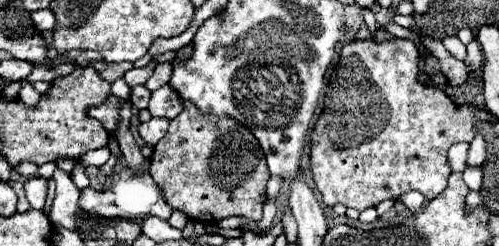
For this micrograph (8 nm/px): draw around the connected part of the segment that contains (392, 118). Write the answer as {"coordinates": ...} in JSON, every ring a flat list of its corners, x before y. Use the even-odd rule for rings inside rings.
{"coordinates":[[368,39,368,41,350,41,350,43,346,43,342,47,340,61,334,67,332,81,328,83,328,91,326,91,326,99,324,99,324,111,322,111,318,123,316,123,318,129,314,127,314,131,312,131,312,151,310,151,310,169,312,169,312,175,314,175,316,187,322,193,324,203,328,207,332,207,336,203,342,203,346,207,354,207,358,211,364,211,368,207,380,205,386,199,396,201,400,195,404,195,408,191,420,191,426,199,434,199,440,191,444,191,448,175,450,175,448,161,446,161,446,153,448,153,450,145,454,145,458,141,472,141,474,139,476,125,480,123,480,119,478,119,480,109,474,107,474,105,456,105,444,93,442,87,420,83,416,79,416,53,418,53,416,45,412,41,408,41,408,39,392,39,392,41,384,41,384,43,376,43,372,39]]}

